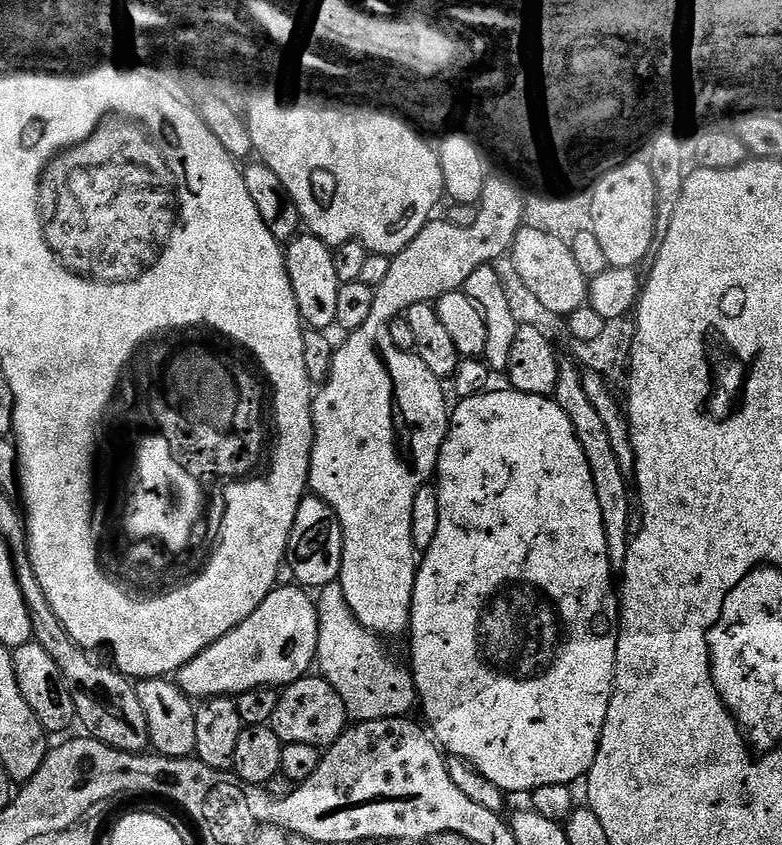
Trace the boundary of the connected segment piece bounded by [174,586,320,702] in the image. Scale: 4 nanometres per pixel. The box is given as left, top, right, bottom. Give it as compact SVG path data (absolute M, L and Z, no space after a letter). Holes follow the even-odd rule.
M299 586L273 588L270 595L230 634L218 638L198 658L174 674L174 682L193 702L216 696L235 698L255 688L283 689L309 675L317 663L318 614L316 601ZM309 596L309 597L308 597Z

